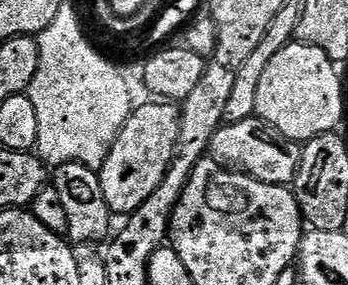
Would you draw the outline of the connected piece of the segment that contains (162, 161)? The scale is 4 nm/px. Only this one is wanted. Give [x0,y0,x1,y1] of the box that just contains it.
[99,101,179,217]

